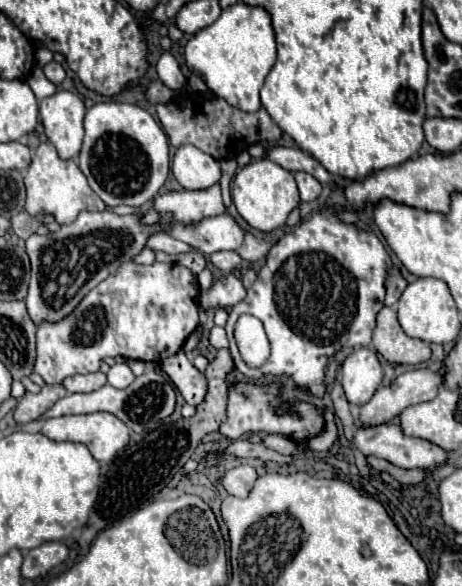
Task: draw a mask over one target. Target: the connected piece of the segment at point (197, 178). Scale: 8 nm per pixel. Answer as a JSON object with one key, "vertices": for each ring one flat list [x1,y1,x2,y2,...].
{"vertices":[[182,145,172,159,172,173,184,189,208,189,220,181,220,163,194,145]]}

